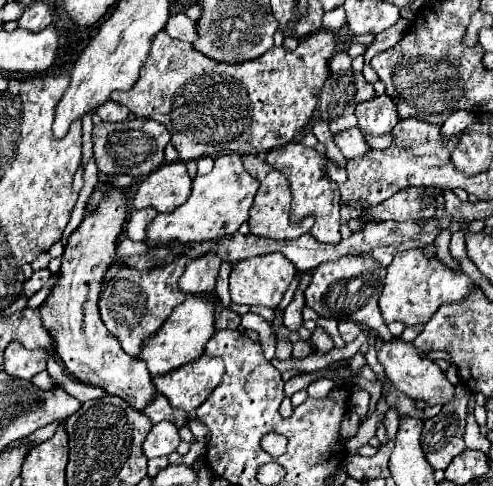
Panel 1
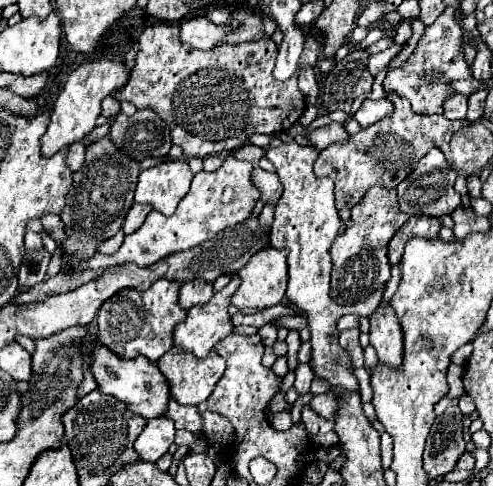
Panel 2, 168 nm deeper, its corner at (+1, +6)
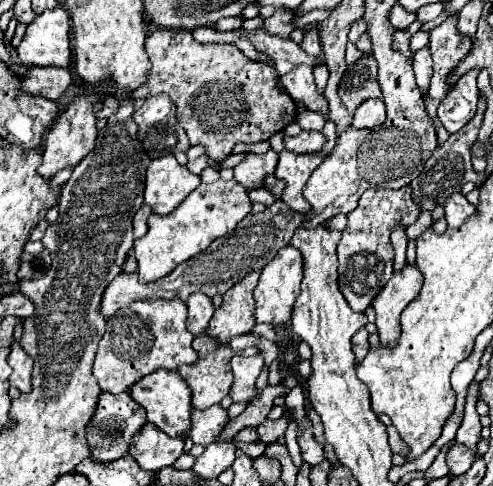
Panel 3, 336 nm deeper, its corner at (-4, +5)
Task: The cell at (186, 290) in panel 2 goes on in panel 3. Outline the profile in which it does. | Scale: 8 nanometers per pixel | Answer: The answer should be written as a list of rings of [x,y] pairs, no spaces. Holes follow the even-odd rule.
[[[192,294],[188,300],[188,330],[198,336],[208,328],[208,322],[214,314],[212,300],[208,300],[204,294]]]

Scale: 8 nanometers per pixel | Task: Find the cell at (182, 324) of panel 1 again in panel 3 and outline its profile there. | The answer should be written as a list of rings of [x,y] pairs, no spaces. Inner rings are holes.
[[[260,270],[242,278],[228,294],[224,294],[224,302],[216,308],[214,318],[208,326],[208,334],[216,336],[218,342],[228,344],[234,336],[242,336],[254,328],[254,288],[258,284]]]

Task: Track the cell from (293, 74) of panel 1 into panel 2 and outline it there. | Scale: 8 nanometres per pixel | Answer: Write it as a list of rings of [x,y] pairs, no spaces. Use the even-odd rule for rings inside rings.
[[[157,23],[145,27],[137,43],[139,53],[135,57],[131,77],[127,85],[117,89],[113,95],[119,101],[131,101],[137,109],[153,109],[169,125],[173,143],[183,149],[183,155],[187,159],[223,155],[249,143],[249,137],[255,133],[281,133],[281,129],[287,131],[291,125],[295,125],[307,107],[305,95],[297,87],[297,75],[303,67],[317,67],[321,55],[319,35],[307,35],[295,75],[287,81],[279,81],[273,77],[273,65],[279,47],[271,37],[263,37],[261,41],[253,43],[219,45],[211,51],[201,51],[181,43],[177,23]]]

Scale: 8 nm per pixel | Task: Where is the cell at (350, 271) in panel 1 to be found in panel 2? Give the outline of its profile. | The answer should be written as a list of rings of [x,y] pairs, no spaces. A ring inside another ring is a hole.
[[[373,187],[367,191],[361,203],[351,209],[353,225],[341,233],[331,245],[331,297],[339,305],[353,305],[365,301],[371,293],[383,287],[391,277],[391,265],[387,259],[387,241],[407,221],[407,215],[399,211],[395,189]]]

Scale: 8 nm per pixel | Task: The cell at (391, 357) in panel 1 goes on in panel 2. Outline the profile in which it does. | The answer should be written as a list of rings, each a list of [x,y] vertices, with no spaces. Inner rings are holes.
[[[391,305],[379,307],[371,315],[371,345],[375,347],[383,365],[399,369],[403,363],[403,333]]]

